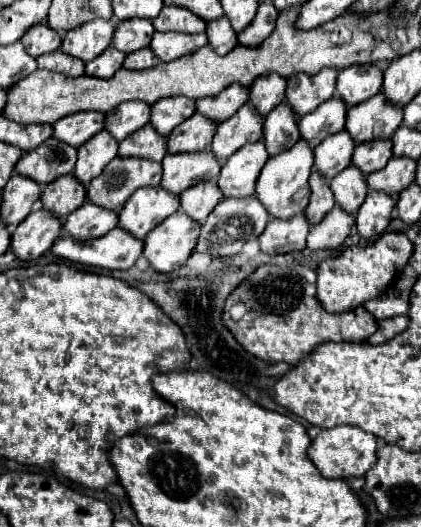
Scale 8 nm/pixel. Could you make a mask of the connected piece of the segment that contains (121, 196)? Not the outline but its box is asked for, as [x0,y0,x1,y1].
[87,157,163,213]

